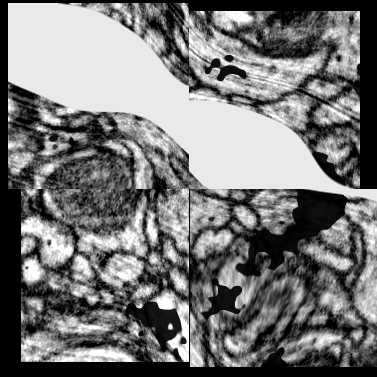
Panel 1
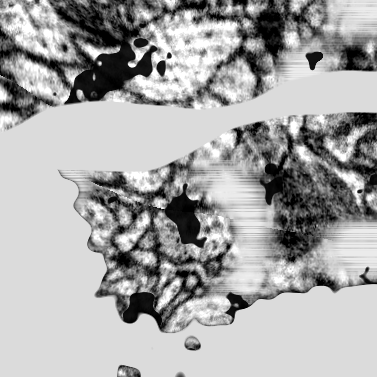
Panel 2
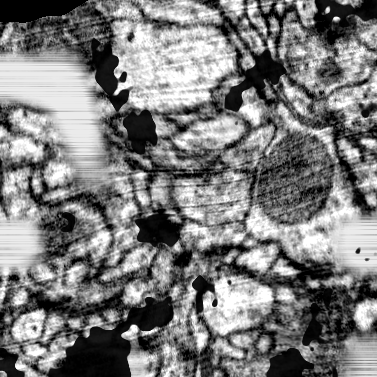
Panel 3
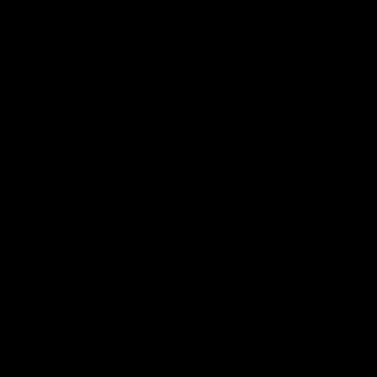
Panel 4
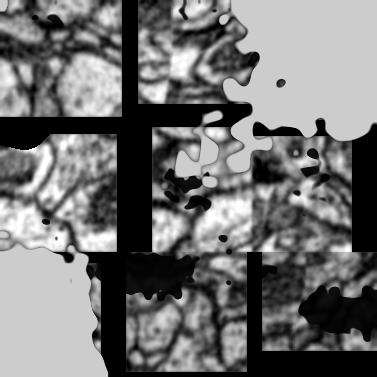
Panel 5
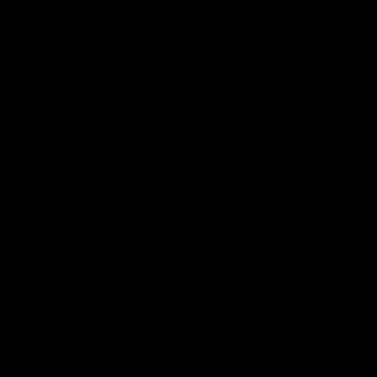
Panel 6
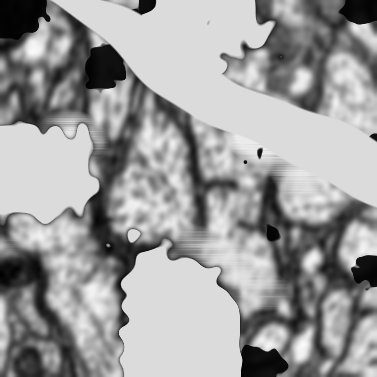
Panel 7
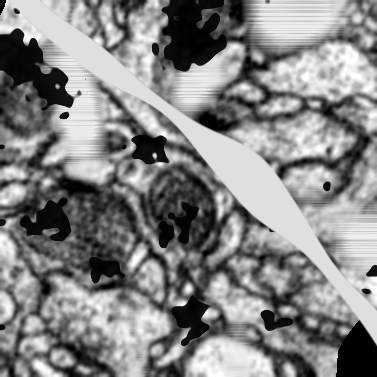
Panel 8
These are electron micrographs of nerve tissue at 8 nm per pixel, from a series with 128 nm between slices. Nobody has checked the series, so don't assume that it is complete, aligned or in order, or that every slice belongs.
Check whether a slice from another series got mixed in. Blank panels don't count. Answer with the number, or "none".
7

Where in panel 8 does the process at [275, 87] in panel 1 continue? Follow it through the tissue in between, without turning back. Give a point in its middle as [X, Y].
[334, 71]

